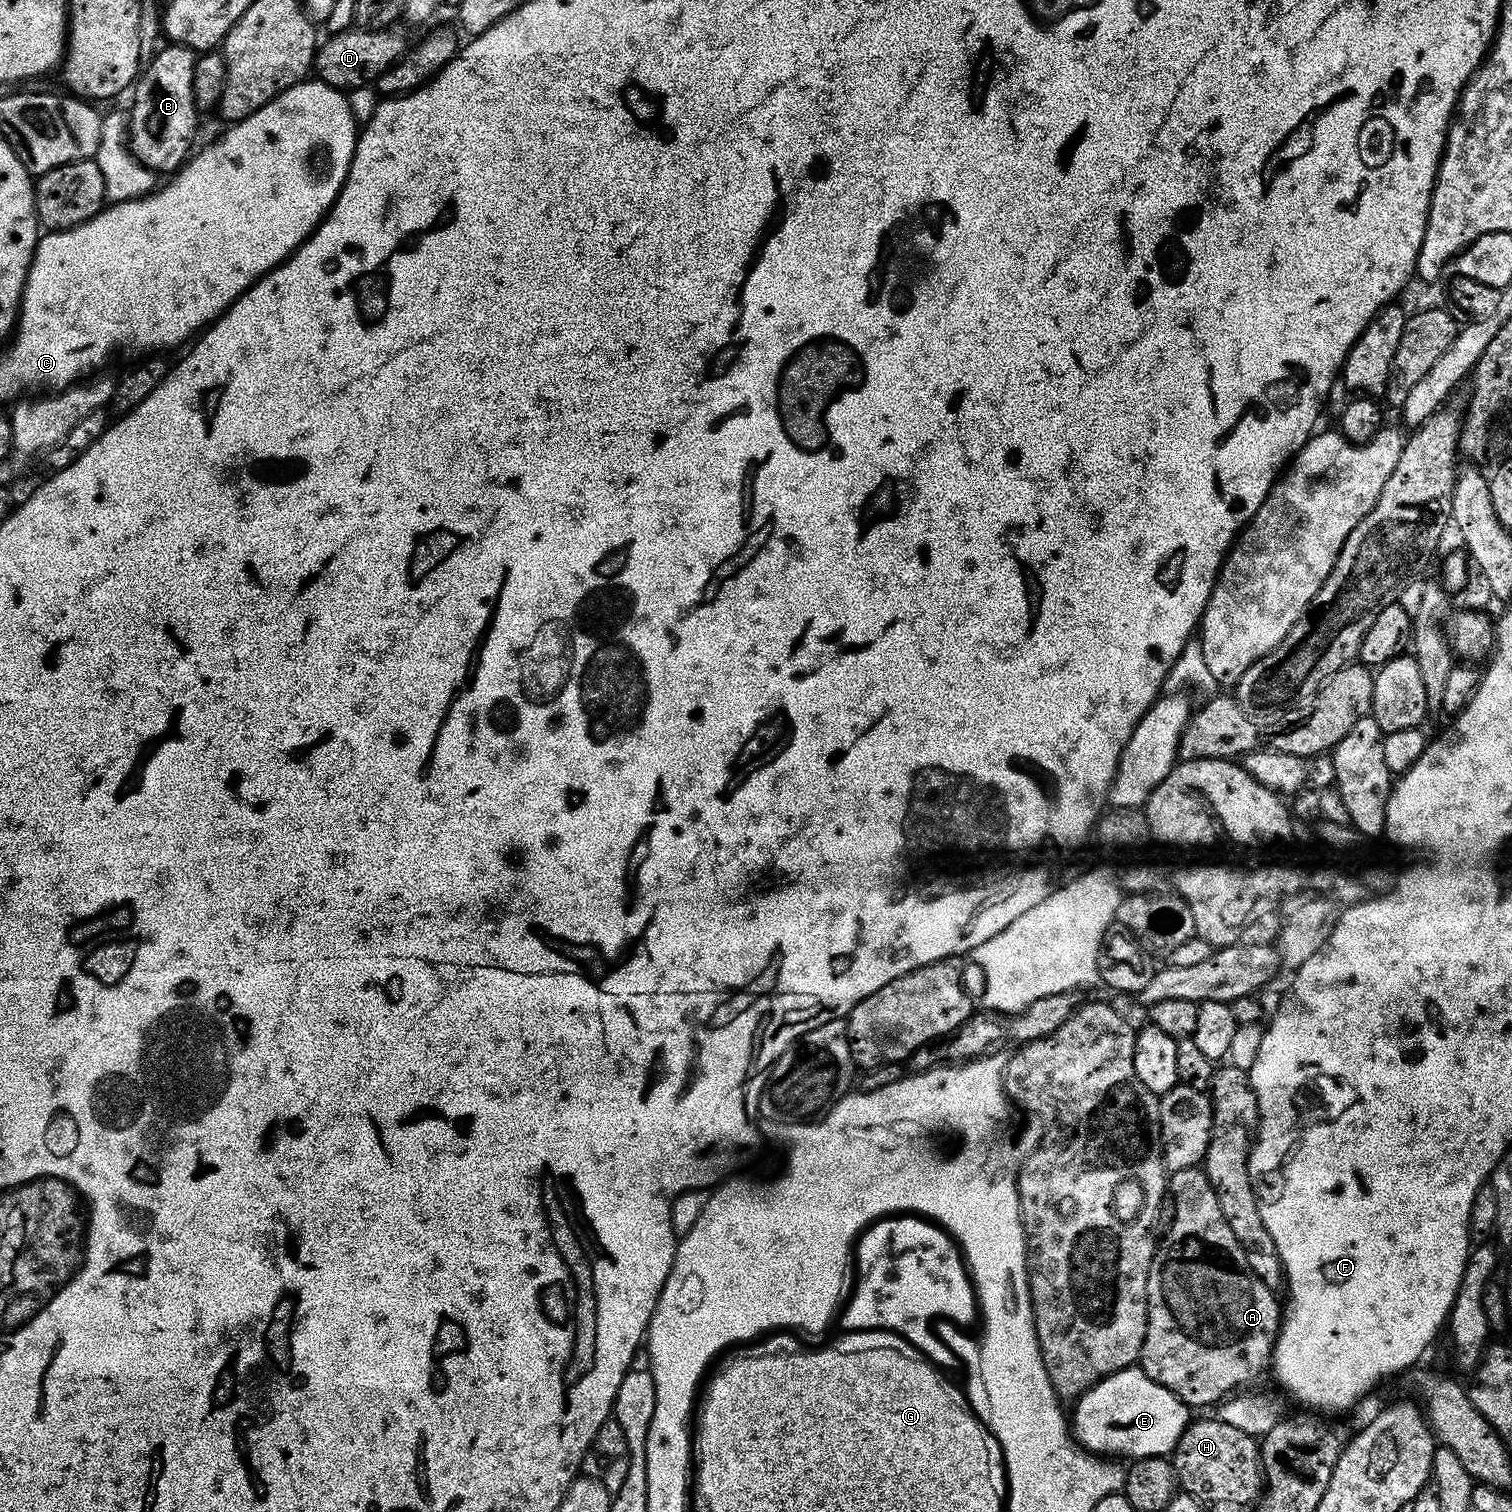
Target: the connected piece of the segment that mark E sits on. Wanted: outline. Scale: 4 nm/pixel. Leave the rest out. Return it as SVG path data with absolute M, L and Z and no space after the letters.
M1139 1366L1124 1368L1100 1380L1090 1390L1080 1395L1080 1399L1075 1401L1074 1408L1076 1413L1071 1413L1070 1424L1074 1429L1075 1439L1081 1445L1084 1443L1089 1448L1089 1453L1103 1454L1108 1458L1128 1456L1129 1461L1141 1460L1147 1456L1168 1456L1190 1423L1189 1405L1183 1404L1170 1390L1158 1386L1158 1382L1150 1379Z

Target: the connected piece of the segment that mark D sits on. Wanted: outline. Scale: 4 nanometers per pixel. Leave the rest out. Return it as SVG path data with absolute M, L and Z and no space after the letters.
M356 26L347 32L334 32L316 49L314 72L325 84L341 90L371 85L381 74L405 55L404 40L396 30L373 31Z

